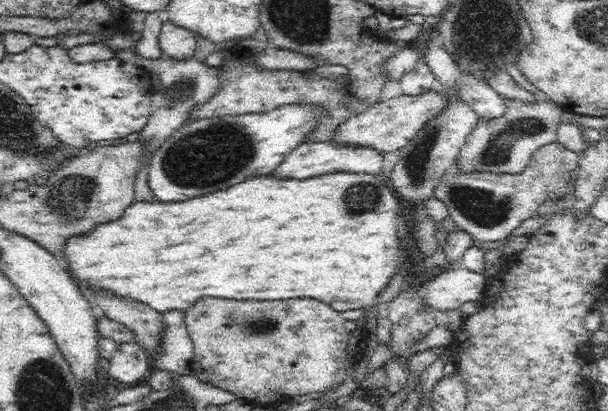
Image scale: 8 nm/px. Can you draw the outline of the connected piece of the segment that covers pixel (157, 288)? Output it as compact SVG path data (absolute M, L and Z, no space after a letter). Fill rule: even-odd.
M328 172L310 180L258 176L216 194L182 202L134 202L124 216L98 224L92 232L66 240L66 260L80 288L114 292L138 300L154 311L186 312L204 298L286 300L318 298L337 312L368 308L396 272L398 234L394 218L407 214L406 204L386 182L372 174Z

